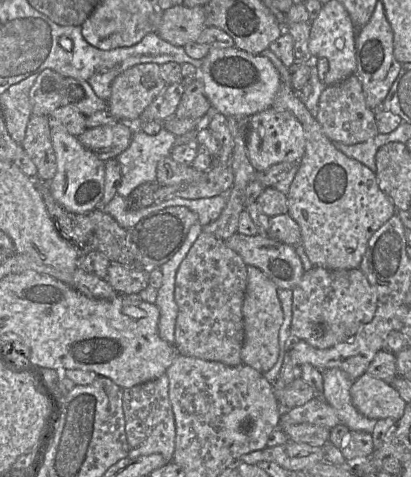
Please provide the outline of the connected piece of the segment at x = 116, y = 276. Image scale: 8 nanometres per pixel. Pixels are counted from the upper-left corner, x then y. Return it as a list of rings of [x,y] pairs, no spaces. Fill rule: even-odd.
[[[111,263],[106,281],[118,294],[138,294],[149,285],[148,271],[144,268],[130,269],[118,263]]]

